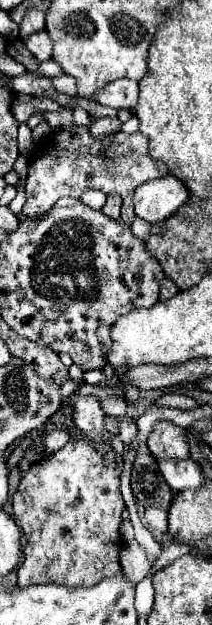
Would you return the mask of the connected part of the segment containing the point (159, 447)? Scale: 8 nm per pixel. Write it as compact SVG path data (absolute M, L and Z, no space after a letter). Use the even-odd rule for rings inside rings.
M157 422L149 434L147 440L149 452L155 458L189 458L189 442L187 442L187 430L173 424L173 422Z

